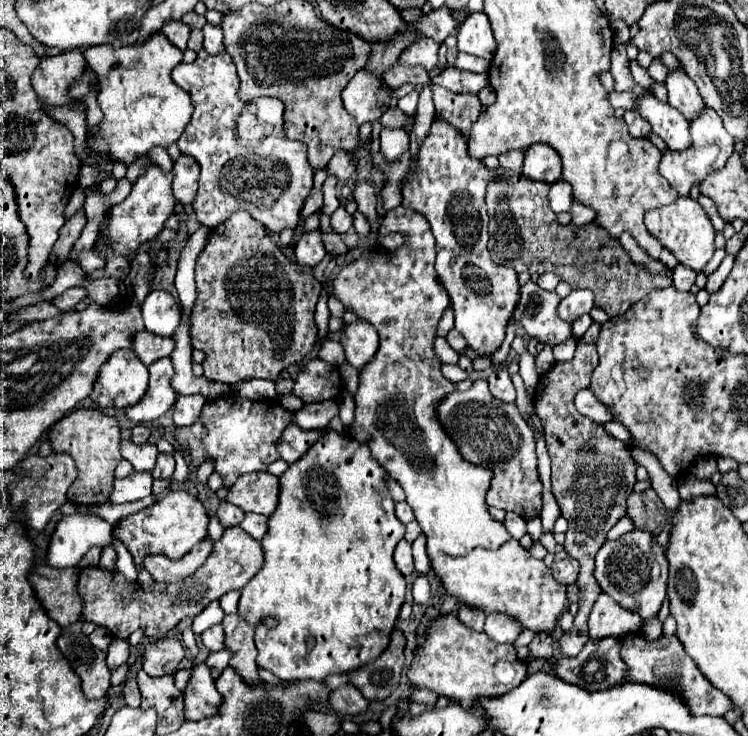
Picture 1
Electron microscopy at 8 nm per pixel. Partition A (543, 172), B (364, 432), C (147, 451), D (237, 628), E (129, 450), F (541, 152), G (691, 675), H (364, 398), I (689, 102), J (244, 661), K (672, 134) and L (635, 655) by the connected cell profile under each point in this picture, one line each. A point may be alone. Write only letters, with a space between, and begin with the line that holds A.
A F
B H
C E
D J
G L
I
K

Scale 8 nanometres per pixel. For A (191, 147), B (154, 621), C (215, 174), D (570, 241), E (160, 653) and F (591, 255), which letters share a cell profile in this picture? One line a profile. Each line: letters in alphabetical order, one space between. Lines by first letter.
A C
B
D F
E

